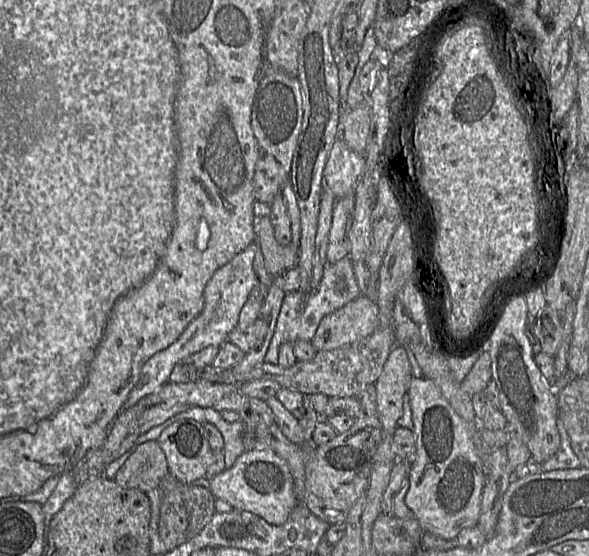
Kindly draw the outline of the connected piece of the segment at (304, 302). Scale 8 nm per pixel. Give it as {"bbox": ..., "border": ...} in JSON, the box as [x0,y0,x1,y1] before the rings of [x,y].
{"bbox":[264,255,360,364],"border":[[[350,255],[343,257],[335,264],[330,264],[327,261],[324,265],[324,272],[317,290],[309,293],[294,291],[285,294],[275,331],[264,357],[264,362],[277,364],[279,349],[286,341],[292,343],[301,339],[311,341],[317,331],[320,321],[326,315],[340,309],[359,296],[360,290]]]}

